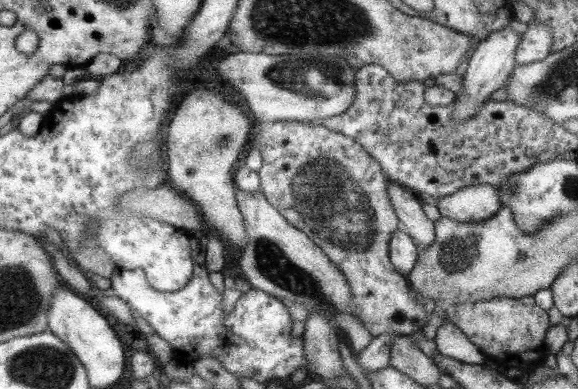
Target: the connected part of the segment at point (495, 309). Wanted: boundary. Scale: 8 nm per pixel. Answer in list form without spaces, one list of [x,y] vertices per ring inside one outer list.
[[[533,296],[494,297],[464,302],[446,307],[445,312],[448,319],[458,326],[472,343],[503,368],[529,371],[542,366],[544,358],[548,356],[544,339],[552,324],[548,319],[548,311],[544,310]]]

